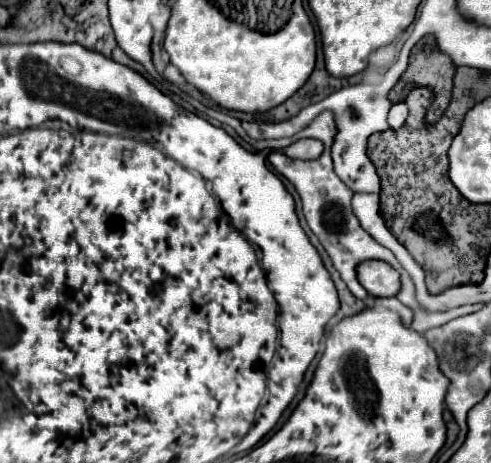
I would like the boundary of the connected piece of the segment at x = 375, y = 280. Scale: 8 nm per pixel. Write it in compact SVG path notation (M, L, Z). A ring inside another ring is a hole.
M365 261L357 267L361 285L371 297L395 297L401 289L401 275L383 261Z

